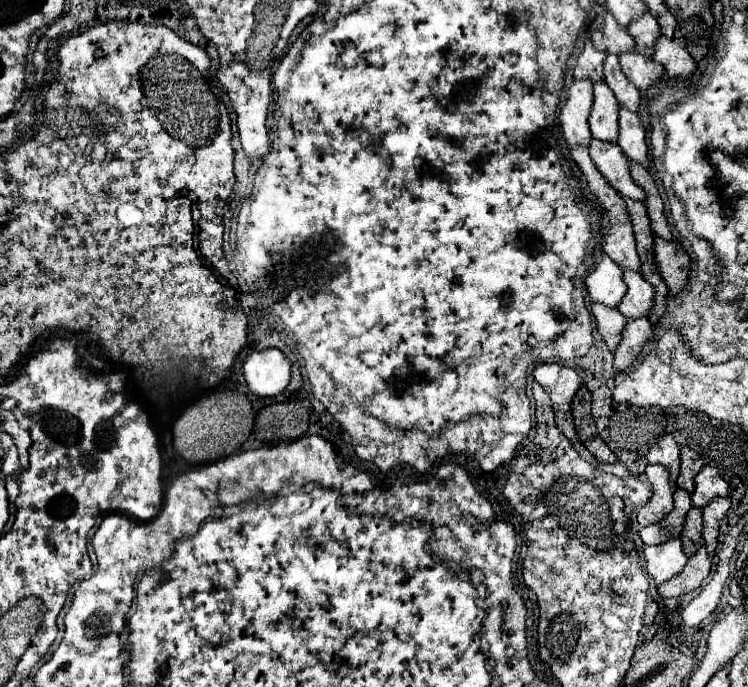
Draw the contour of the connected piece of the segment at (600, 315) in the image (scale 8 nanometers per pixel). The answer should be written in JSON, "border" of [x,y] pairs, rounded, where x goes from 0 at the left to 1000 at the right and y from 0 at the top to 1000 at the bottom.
{"border":[[[791,443],[791,457],[797,463],[799,483],[810,495],[816,512],[821,512],[829,498],[829,486],[834,480],[834,472],[840,472],[840,466],[824,448],[813,448],[805,443]]]}

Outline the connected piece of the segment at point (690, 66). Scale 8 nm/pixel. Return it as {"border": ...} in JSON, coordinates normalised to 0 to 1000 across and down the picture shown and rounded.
{"border":[[[882,52],[877,61],[877,73],[872,82],[877,90],[882,90],[890,102],[890,108],[901,116],[917,116],[928,108],[930,93],[925,82],[904,61],[898,61],[890,52]]]}

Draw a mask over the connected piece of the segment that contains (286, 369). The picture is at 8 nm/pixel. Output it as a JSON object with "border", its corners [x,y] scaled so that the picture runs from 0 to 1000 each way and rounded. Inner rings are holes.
{"border":[[[372,507],[340,509],[326,527],[326,547],[345,576],[372,576],[388,556],[388,524]]]}

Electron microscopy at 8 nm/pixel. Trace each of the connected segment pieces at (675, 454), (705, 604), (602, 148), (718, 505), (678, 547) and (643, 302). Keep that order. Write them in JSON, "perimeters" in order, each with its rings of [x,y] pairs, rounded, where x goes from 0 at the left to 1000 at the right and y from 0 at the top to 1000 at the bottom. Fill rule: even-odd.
{"perimeters":[[[[898,632],[885,635],[864,661],[864,670],[869,675],[882,675],[888,681],[893,681],[896,693],[898,693],[898,713],[904,713],[904,696],[906,696],[906,684],[909,684],[909,652],[904,646],[904,640],[898,638]]],[[[965,812],[963,815],[955,841],[949,841],[944,847],[944,853],[936,859],[936,865],[930,865],[930,870],[925,870],[925,876],[914,885],[912,902],[914,902],[914,911],[917,914],[933,911],[941,900],[947,900],[957,888],[957,882],[963,876],[963,868],[965,868],[965,856],[971,850],[971,841],[976,838],[973,836],[973,824],[971,824],[973,818],[976,818],[973,812]]],[[[791,204],[789,230],[794,233],[797,245],[805,250],[805,256],[816,265],[818,274],[824,274],[837,288],[861,294],[864,282],[856,271],[850,271],[850,265],[845,265],[845,256],[840,247],[840,230],[834,227],[826,210]]],[[[955,725],[944,739],[939,739],[939,754],[941,754],[941,769],[939,769],[939,783],[944,789],[947,809],[952,812],[960,795],[960,769],[965,754],[971,751],[976,739],[976,725]]],[[[906,783],[880,795],[861,795],[861,812],[864,830],[877,850],[885,850],[909,836],[920,818],[917,806],[912,803],[912,789]]],[[[842,393],[834,396],[834,410],[840,413],[840,425],[832,434],[826,451],[840,466],[866,460],[866,451],[872,448],[872,440],[874,440],[874,419],[858,405],[858,399],[850,399]]]]}

